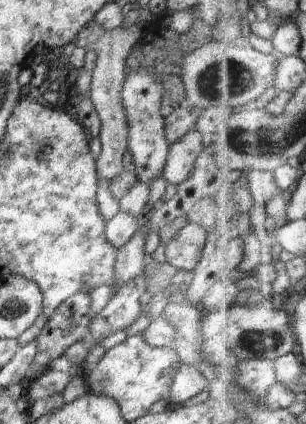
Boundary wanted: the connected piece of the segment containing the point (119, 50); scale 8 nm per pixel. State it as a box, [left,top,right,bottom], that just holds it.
[75,20,148,181]

